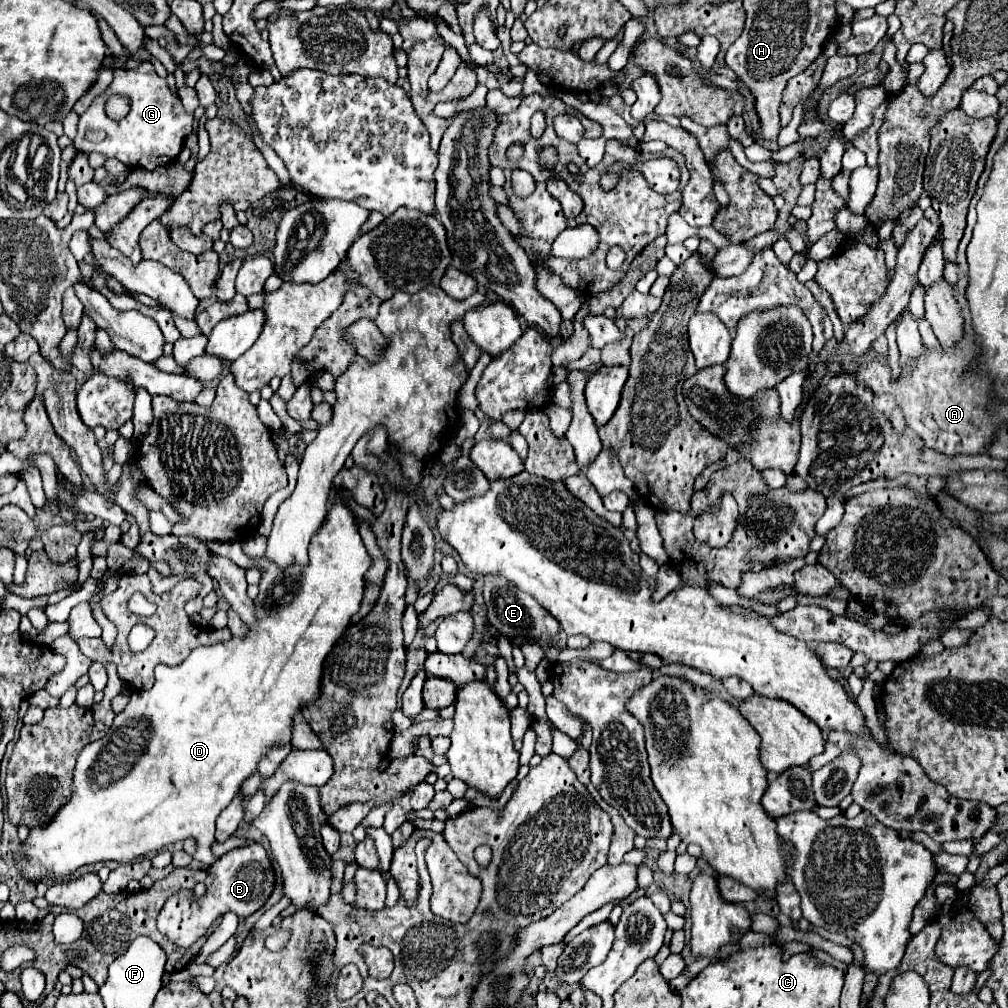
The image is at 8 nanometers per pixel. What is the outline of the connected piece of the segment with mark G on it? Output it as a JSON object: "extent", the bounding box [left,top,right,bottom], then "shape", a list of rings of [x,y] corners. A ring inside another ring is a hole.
{"extent":[74,61,192,169],"shape":[[[144,61],[136,69],[114,71],[114,81],[108,85],[108,89],[92,101],[88,111],[84,111],[80,115],[77,134],[74,137],[74,147],[84,153],[96,151],[106,157],[114,157],[114,159],[126,163],[128,167],[154,169],[158,165],[168,165],[178,157],[190,131],[192,131],[192,115],[186,113],[180,99],[176,99],[170,93],[166,79],[162,79],[154,71],[154,65],[150,61]],[[112,95],[122,95],[122,97],[130,99],[130,111],[120,121],[110,119],[104,111],[106,101]],[[82,123],[84,123],[84,130],[82,130]],[[86,129],[88,131],[100,131],[100,129],[106,131],[106,139],[102,143],[90,143],[85,138]],[[136,145],[138,145],[138,151],[136,151]]]}

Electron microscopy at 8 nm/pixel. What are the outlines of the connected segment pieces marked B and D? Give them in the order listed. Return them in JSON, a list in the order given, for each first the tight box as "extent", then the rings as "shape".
[{"extent":[158,843,274,947],"shape":[[[250,843],[246,847],[224,853],[216,861],[216,865],[212,865],[210,875],[214,877],[214,881],[202,897],[196,897],[194,891],[180,891],[164,903],[158,915],[158,931],[178,947],[192,947],[200,937],[206,935],[212,921],[228,911],[236,913],[242,919],[252,915],[266,903],[274,885],[274,873],[260,843]]]},{"extent":[18,487,372,879],"shape":[[[338,487],[322,527],[310,541],[310,561],[304,569],[292,565],[284,573],[268,557],[250,563],[250,567],[258,567],[262,573],[260,593],[254,599],[254,625],[248,627],[244,637],[230,637],[224,643],[196,647],[176,667],[158,665],[154,687],[132,693],[130,703],[114,717],[106,735],[80,753],[70,801],[48,825],[30,829],[26,845],[18,849],[18,855],[26,857],[18,857],[26,879],[64,877],[64,873],[96,861],[130,863],[188,837],[194,837],[204,847],[204,851],[196,851],[196,861],[204,867],[216,861],[210,853],[216,817],[240,793],[242,781],[256,773],[258,763],[274,747],[292,745],[294,715],[320,695],[324,661],[342,633],[348,631],[352,615],[360,611],[366,587],[364,573],[372,567],[372,557],[368,557],[364,541],[356,531],[356,521],[354,511],[348,507],[346,489]]]}]

